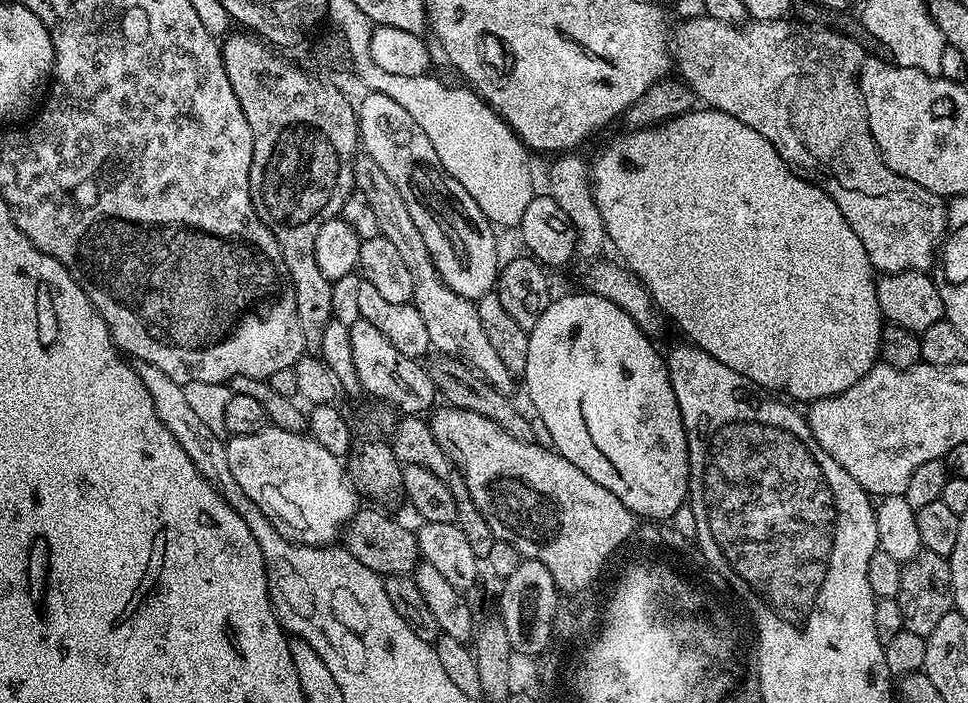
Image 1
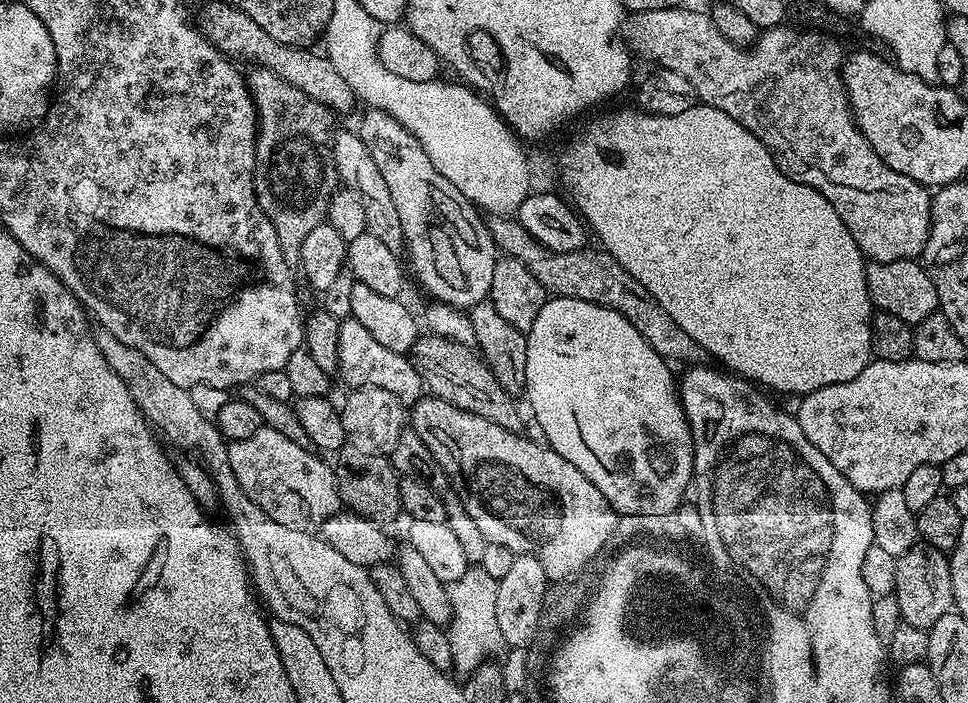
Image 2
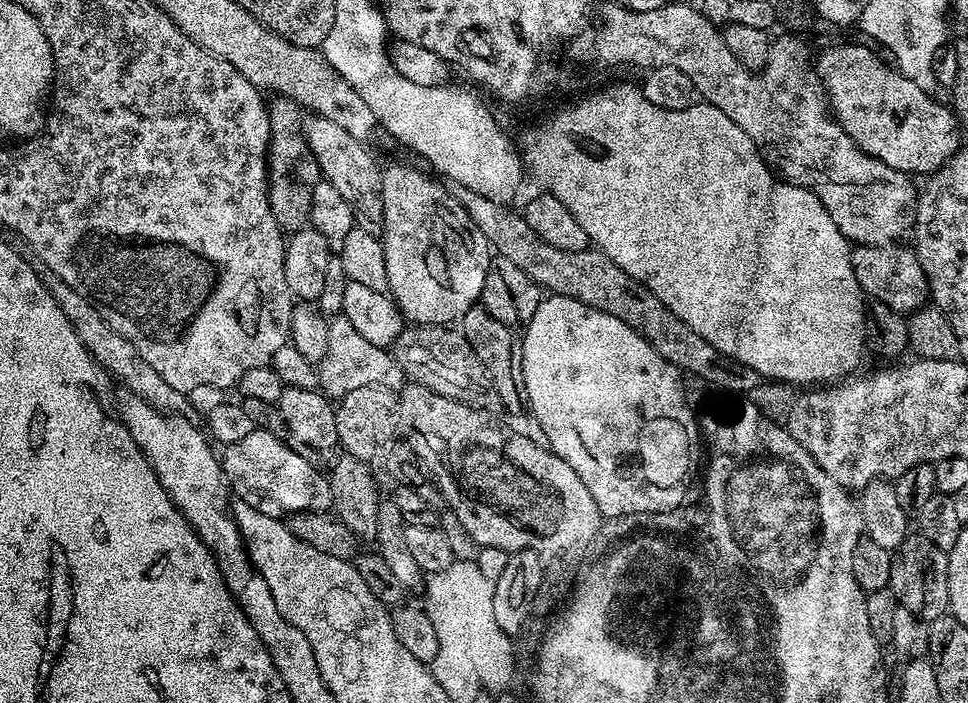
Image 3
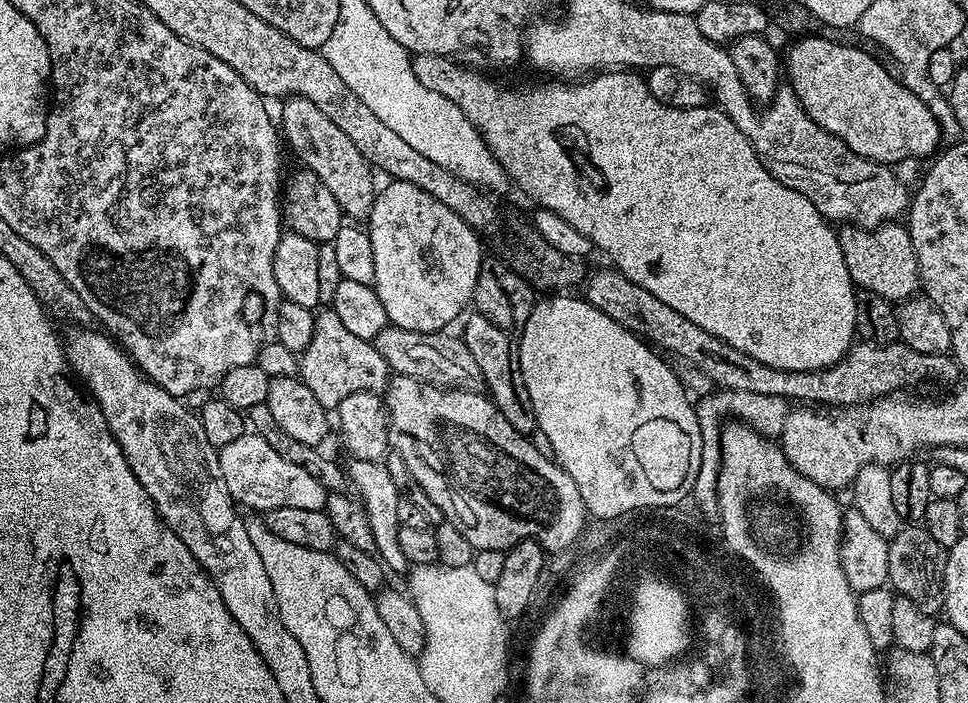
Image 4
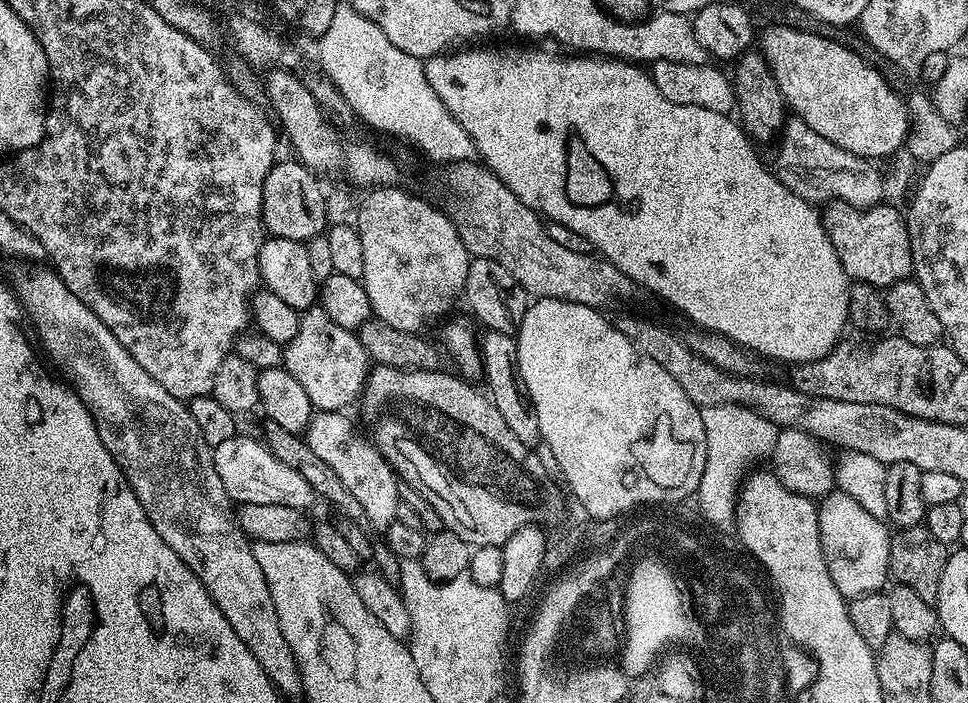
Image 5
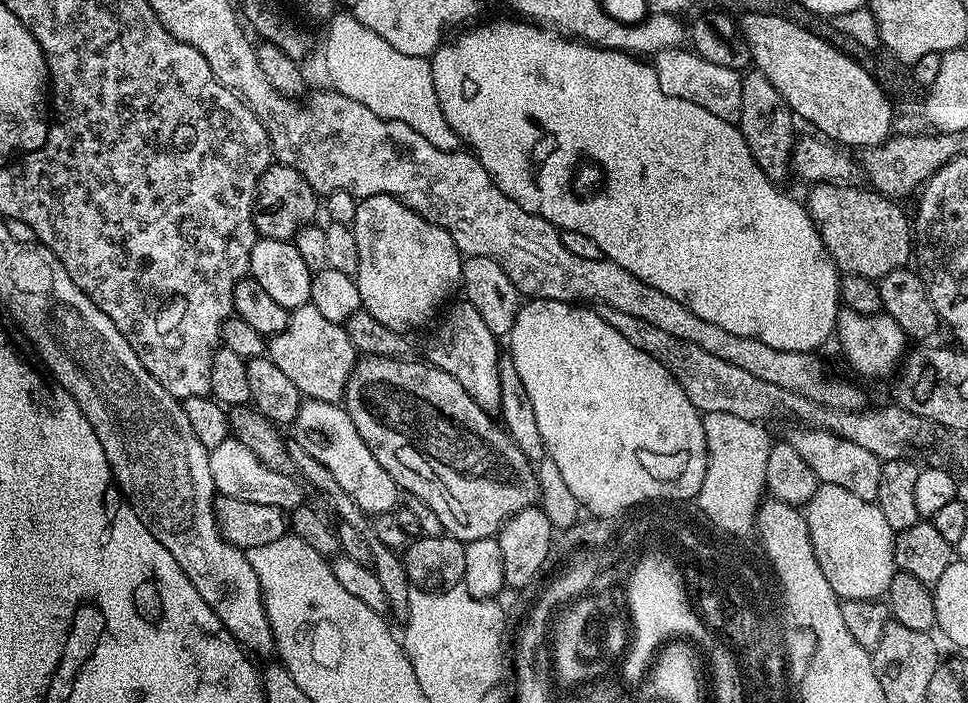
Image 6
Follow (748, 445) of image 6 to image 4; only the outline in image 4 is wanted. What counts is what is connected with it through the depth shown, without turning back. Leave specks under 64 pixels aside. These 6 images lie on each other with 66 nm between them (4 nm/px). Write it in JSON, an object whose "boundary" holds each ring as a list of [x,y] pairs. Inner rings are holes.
{"boundary":[[[713,391],[701,396],[695,401],[698,426],[702,430],[702,467],[699,483],[696,484],[696,496],[699,496],[699,505],[707,513],[718,509],[718,470],[720,469],[720,433],[726,421],[731,418],[736,422],[743,422],[756,432],[769,438],[779,438],[782,426],[786,426],[786,418],[790,411],[789,401],[781,396],[770,394],[750,394],[749,392]]]}

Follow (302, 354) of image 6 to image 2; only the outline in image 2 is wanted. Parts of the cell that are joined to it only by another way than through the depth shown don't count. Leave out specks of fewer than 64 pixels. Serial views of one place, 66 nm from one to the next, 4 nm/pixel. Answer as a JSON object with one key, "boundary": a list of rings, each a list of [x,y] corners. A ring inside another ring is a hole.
{"boundary":[[[351,318],[340,321],[338,330],[338,376],[341,376],[349,389],[362,387],[384,387],[396,395],[405,406],[411,406],[422,395],[420,374],[405,353],[386,350],[370,335],[370,330],[362,322]]]}

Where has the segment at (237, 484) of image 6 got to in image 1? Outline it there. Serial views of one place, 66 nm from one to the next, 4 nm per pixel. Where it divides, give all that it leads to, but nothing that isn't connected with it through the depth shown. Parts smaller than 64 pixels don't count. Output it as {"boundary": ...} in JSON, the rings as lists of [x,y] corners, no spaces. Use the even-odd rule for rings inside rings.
{"boundary":[[[273,426],[263,428],[258,434],[242,434],[241,436],[231,437],[227,441],[228,449],[226,450],[226,458],[230,458],[230,474],[234,474],[234,482],[238,482],[238,486],[242,486],[242,494],[246,494],[246,498],[250,504],[253,504],[258,510],[262,510],[262,514],[266,514],[269,520],[280,529],[280,535],[294,544],[305,544],[311,548],[322,548],[332,546],[341,539],[342,529],[358,511],[358,493],[352,486],[352,481],[348,478],[345,465],[342,463],[341,457],[330,454],[330,450],[326,450],[326,446],[319,444],[317,440],[313,440],[311,435],[303,432],[291,433],[289,430],[278,429]]]}

